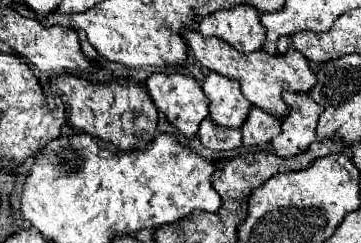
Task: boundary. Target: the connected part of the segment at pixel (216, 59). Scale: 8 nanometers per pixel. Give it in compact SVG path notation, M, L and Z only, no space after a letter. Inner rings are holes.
M184 32L184 40L188 42L190 50L194 52L194 58L200 60L202 66L206 66L212 72L224 74L228 78L234 78L242 86L242 94L252 102L252 106L268 112L270 116L284 118L288 114L288 106L282 100L282 92L310 92L316 86L316 76L310 72L310 62L306 56L302 56L296 50L288 50L280 56L270 56L264 50L242 54L234 50L230 44L216 36L204 36L200 32Z

